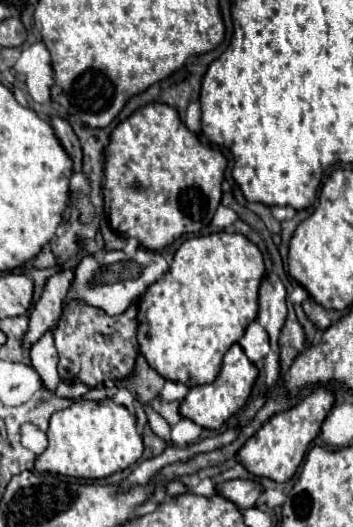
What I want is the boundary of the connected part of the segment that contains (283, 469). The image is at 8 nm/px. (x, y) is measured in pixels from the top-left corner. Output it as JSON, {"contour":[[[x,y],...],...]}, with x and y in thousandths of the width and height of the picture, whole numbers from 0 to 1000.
{"contour":[[[892,738],[875,753],[864,753],[847,769],[836,769],[819,780],[773,787],[683,852],[677,852],[677,875],[683,882],[722,905],[756,905],[779,917],[819,913],[841,886],[858,879],[858,867],[892,829],[904,825],[909,803],[921,799],[926,784],[943,772],[943,750],[921,738]]]}

